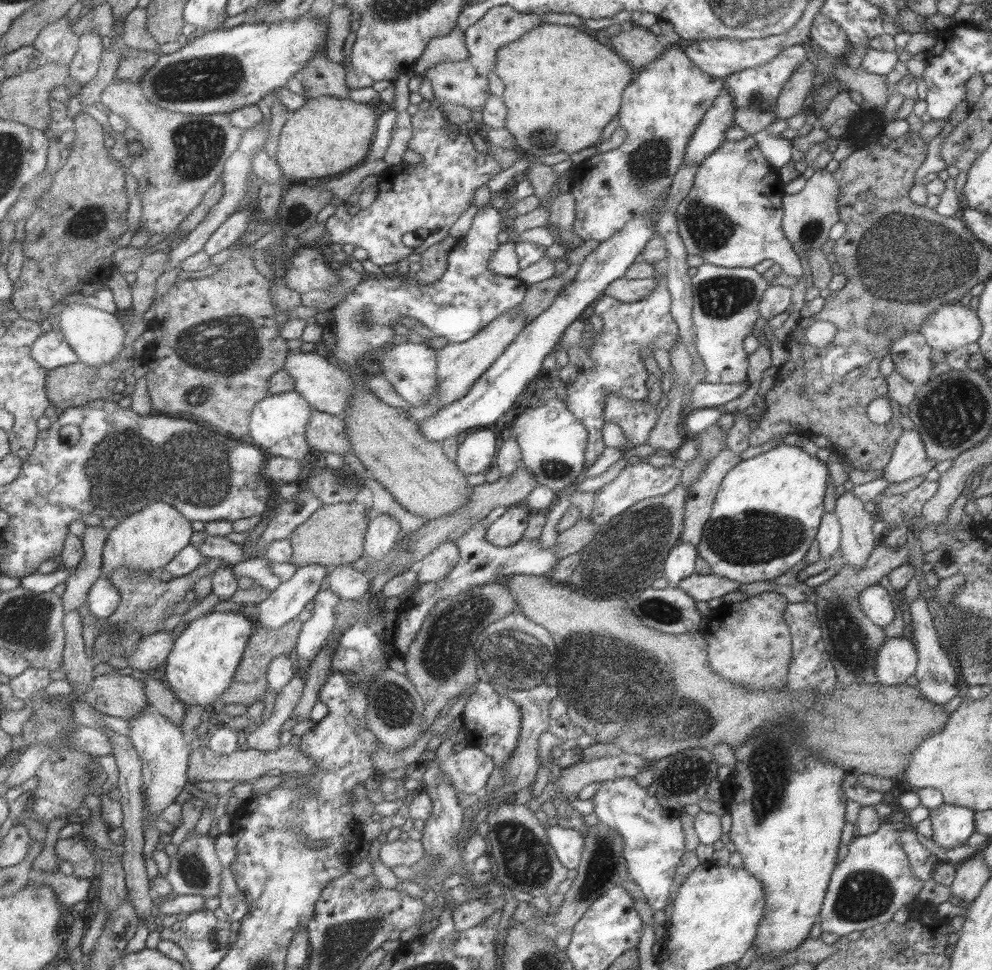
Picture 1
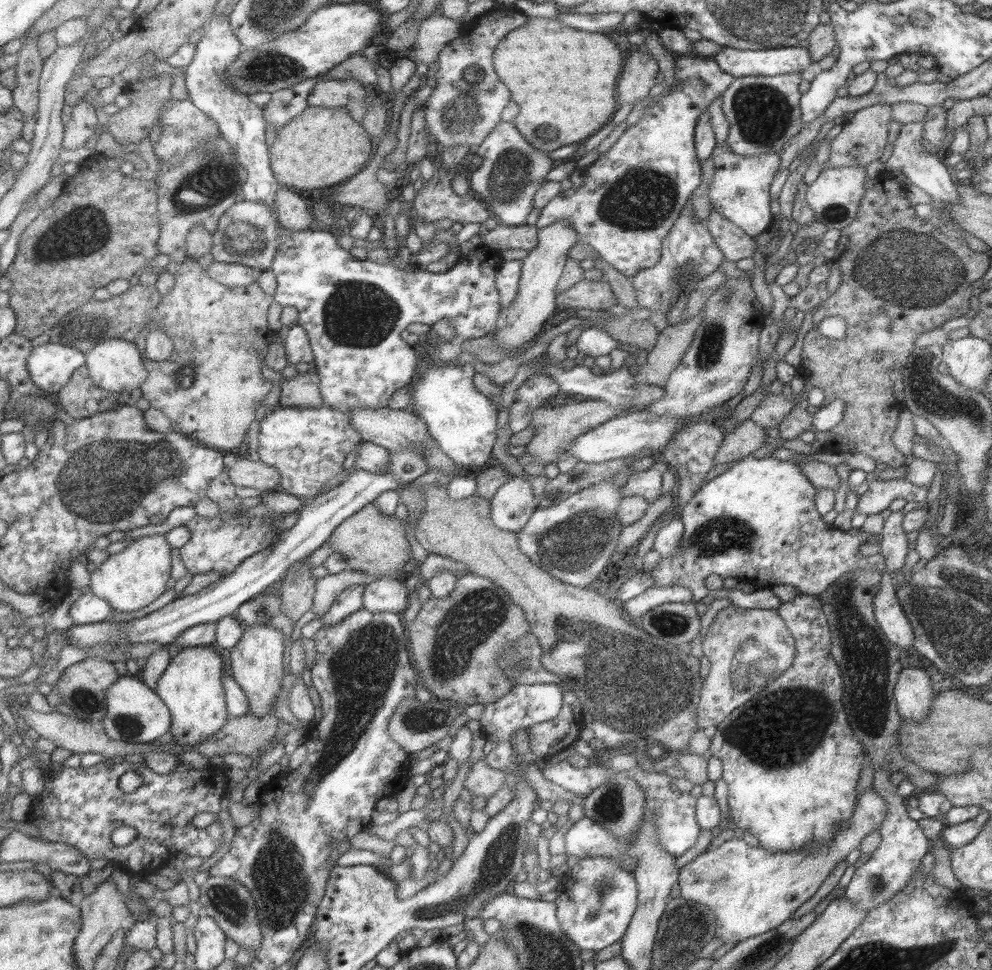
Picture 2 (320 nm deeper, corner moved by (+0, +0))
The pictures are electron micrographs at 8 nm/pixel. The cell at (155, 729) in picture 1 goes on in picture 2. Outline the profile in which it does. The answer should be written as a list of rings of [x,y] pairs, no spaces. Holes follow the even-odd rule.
[[[129,674],[121,675],[107,687],[104,694],[104,715],[100,718],[104,733],[123,742],[149,743],[168,731],[170,712],[165,703],[143,681]]]

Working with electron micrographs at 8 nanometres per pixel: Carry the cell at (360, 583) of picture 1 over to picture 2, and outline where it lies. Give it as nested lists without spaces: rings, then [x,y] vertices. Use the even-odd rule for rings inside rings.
[[[375,578],[366,584],[362,594],[362,607],[372,613],[390,612],[401,616],[408,603],[408,593],[409,590],[400,578]]]

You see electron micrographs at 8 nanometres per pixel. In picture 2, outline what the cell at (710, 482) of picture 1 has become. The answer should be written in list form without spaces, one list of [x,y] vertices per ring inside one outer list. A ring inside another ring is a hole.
[[[751,419],[744,420],[724,434],[714,456],[714,465],[741,460],[761,447],[767,440],[765,430]]]

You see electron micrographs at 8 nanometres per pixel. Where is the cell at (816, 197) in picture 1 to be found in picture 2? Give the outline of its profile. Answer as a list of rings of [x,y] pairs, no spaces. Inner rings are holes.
[[[837,167],[822,170],[805,191],[805,202],[814,212],[814,220],[827,229],[843,228],[855,217],[864,195],[865,169],[863,167]]]

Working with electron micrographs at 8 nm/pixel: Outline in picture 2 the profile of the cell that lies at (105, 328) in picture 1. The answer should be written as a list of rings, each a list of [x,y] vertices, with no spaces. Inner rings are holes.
[[[103,338],[95,343],[85,355],[84,365],[88,368],[89,378],[99,388],[107,392],[115,392],[121,395],[131,392],[146,381],[147,371],[143,364],[143,354],[135,347],[133,342],[127,342],[120,338]]]

